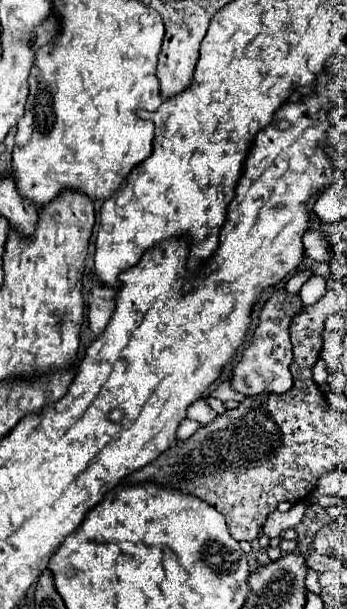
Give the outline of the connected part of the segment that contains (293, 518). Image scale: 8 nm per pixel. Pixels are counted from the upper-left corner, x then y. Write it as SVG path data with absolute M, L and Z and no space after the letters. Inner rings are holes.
M308 499L306 503L298 503L298 505L294 505L288 513L272 511L272 513L268 515L266 523L262 525L262 531L264 531L268 537L278 537L282 531L296 527L296 525L302 521L304 509L306 509L310 503L312 503L312 499Z

